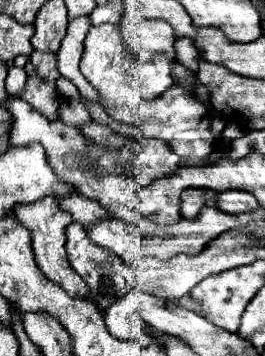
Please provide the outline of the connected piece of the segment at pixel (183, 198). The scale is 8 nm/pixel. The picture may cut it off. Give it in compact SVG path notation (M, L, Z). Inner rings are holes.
M188 189L180 195L180 215L184 219L194 219L196 213L204 205L204 191L202 189Z

